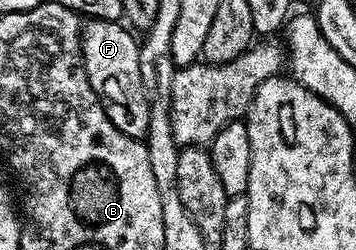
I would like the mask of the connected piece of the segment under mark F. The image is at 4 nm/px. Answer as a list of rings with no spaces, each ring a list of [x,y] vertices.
[[[90,19],[81,30],[83,67],[93,92],[102,100],[109,120],[113,120],[115,127],[125,132],[125,136],[143,140],[149,128],[149,104],[141,80],[139,42],[134,36],[123,22]]]

